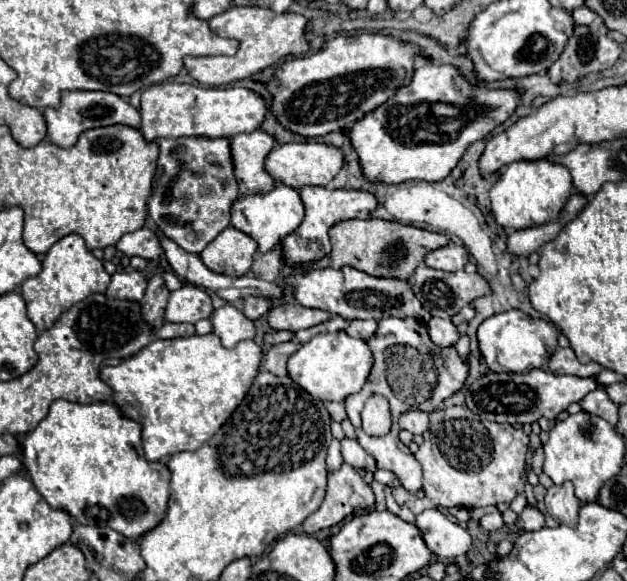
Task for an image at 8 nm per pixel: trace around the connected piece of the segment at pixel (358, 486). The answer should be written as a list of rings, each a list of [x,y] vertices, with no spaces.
[[[342,465],[338,471],[328,475],[328,491],[322,505],[302,523],[306,533],[316,533],[320,529],[332,527],[344,521],[356,511],[366,511],[374,507],[374,493],[370,485],[362,479],[356,467]]]

